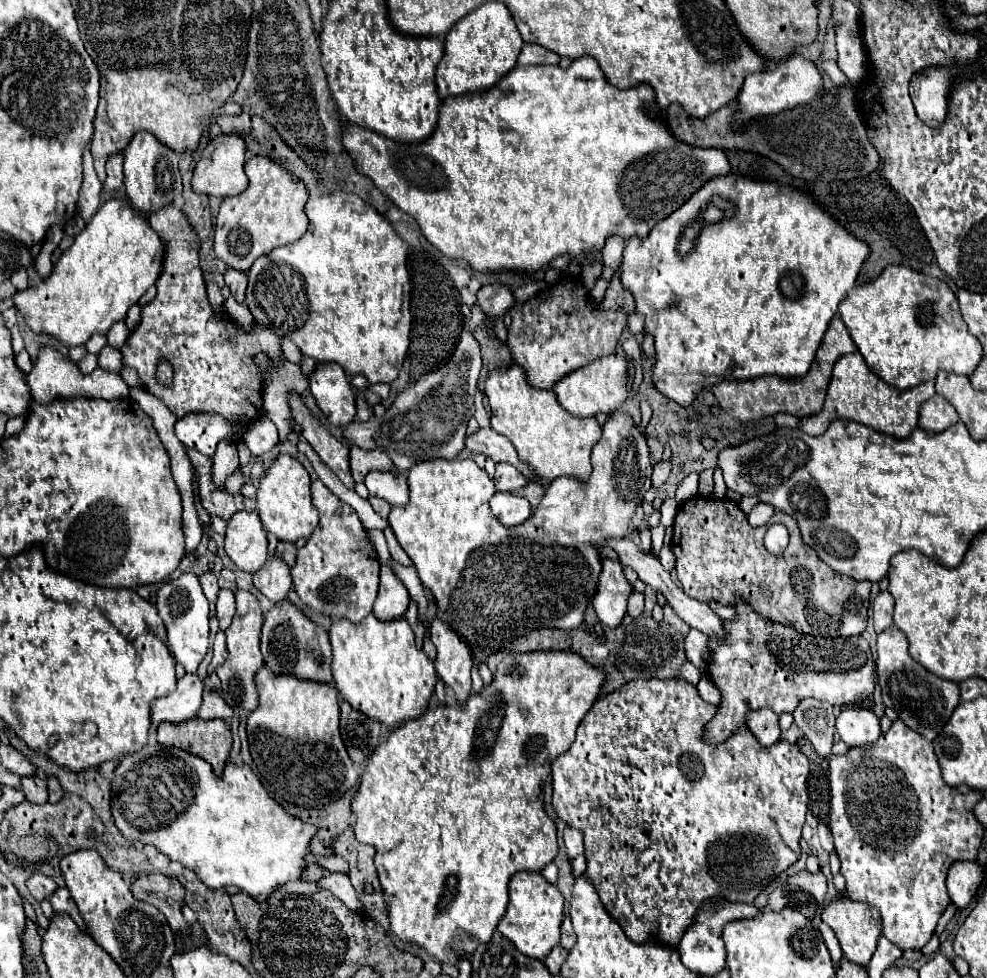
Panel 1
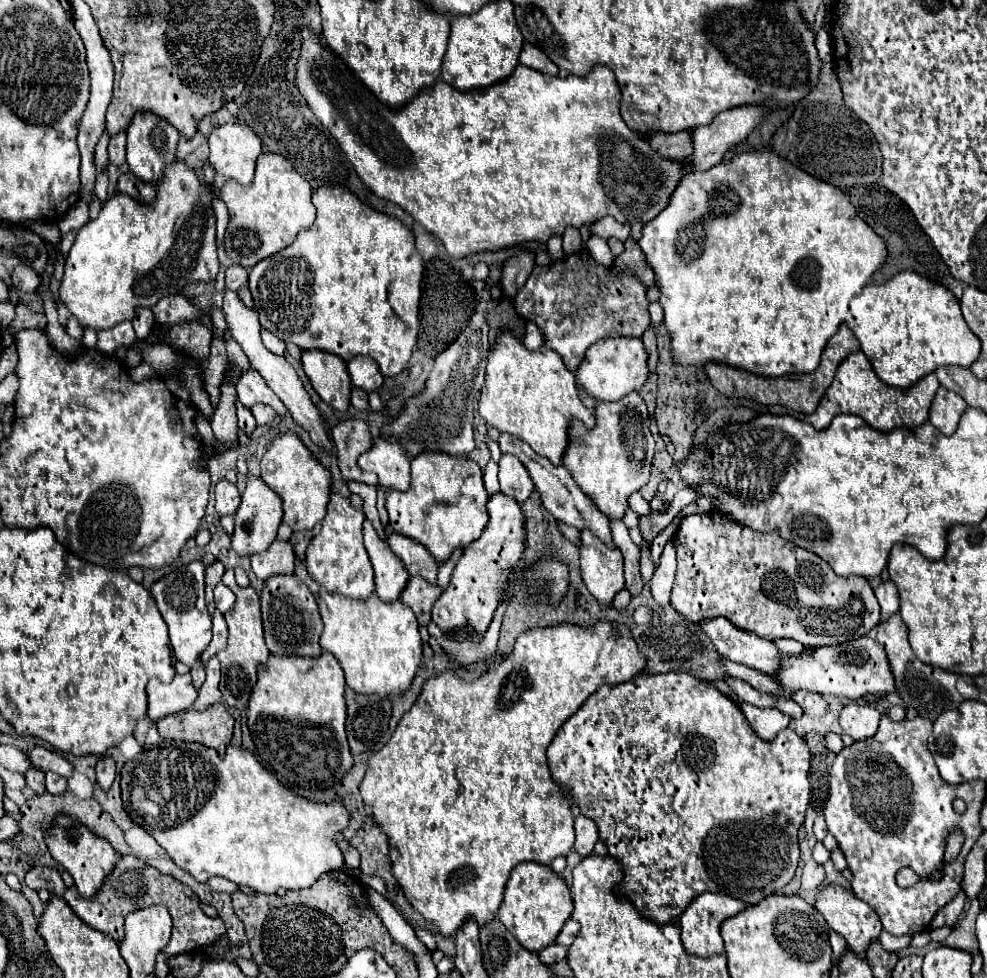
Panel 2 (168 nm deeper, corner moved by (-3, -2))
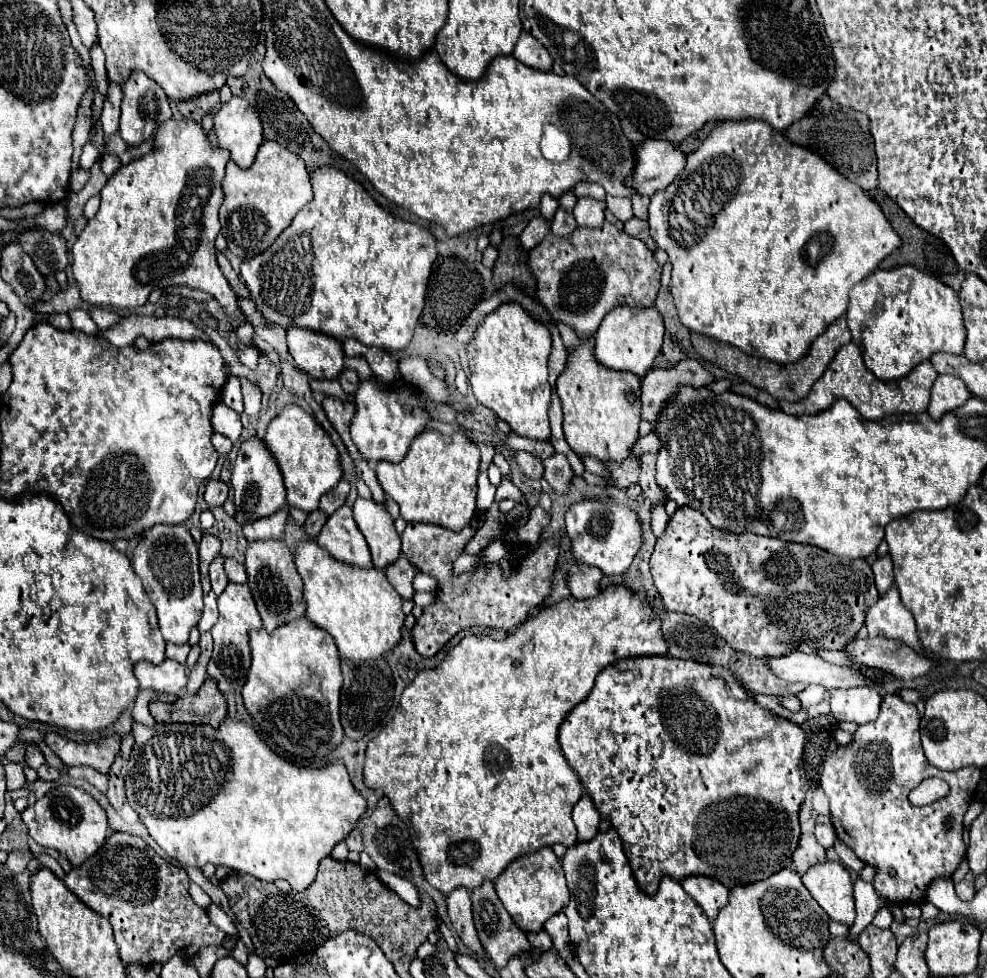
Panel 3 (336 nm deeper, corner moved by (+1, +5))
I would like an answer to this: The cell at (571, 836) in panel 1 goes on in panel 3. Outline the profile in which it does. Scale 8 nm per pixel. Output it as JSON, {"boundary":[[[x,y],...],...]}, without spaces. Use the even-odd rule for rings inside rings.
{"boundary":[[[587,793],[579,799],[579,803],[573,807],[573,823],[577,827],[577,841],[589,841],[589,837],[593,839],[597,835],[597,827],[599,827],[599,813],[591,801],[591,797],[587,797]]]}

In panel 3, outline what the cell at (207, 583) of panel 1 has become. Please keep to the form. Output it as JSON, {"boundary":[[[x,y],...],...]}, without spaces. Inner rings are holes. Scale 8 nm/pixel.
{"boundary":[[[203,535],[201,543],[199,543],[199,559],[201,559],[201,585],[203,585],[203,593],[207,595],[211,591],[211,583],[209,583],[209,565],[213,563],[213,559],[219,555],[221,549],[221,541],[215,535]]]}

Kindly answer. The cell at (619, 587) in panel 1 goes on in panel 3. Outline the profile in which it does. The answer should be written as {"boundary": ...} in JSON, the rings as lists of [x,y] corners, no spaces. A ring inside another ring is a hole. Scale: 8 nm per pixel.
{"boundary":[[[609,499],[575,503],[565,513],[565,531],[571,539],[575,561],[587,567],[597,567],[603,575],[623,575],[641,547],[641,523],[637,513],[623,505],[615,505]]]}

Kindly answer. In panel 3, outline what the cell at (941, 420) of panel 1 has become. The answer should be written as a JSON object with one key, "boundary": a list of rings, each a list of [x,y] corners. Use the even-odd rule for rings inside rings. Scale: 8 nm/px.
{"boundary":[[[939,375],[931,387],[931,403],[927,413],[937,421],[945,413],[951,413],[953,409],[961,407],[969,397],[971,393],[959,377]]]}

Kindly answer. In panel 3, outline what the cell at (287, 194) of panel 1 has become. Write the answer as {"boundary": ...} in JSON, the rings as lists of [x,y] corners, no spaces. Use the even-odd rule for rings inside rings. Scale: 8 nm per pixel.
{"boundary":[[[275,141],[261,143],[255,163],[249,169],[241,169],[229,161],[223,179],[223,193],[225,201],[219,209],[221,235],[227,239],[229,251],[241,259],[263,253],[279,233],[291,225],[297,211],[313,201],[305,163]]]}

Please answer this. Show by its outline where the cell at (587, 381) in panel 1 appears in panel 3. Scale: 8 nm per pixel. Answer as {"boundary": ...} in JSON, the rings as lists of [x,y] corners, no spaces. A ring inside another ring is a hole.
{"boundary":[[[655,307],[649,309],[613,309],[609,317],[599,325],[595,339],[593,355],[597,363],[601,363],[605,369],[613,371],[631,371],[639,379],[647,375],[647,371],[653,367],[653,361],[663,345],[663,319]]]}

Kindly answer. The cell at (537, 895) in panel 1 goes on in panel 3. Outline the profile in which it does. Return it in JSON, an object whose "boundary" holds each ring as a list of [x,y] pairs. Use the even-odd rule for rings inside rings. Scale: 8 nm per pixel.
{"boundary":[[[551,847],[539,849],[525,857],[517,857],[513,863],[509,863],[509,867],[501,873],[501,877],[497,877],[495,891],[507,913],[513,917],[517,927],[525,933],[541,931],[545,921],[557,915],[569,903],[567,879],[563,875],[561,861],[555,857]]]}

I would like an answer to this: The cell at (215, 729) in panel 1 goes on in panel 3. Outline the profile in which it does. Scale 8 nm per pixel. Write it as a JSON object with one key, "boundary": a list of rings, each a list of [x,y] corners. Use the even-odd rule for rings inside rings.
{"boundary":[[[207,677],[197,695],[183,695],[175,703],[149,703],[149,711],[157,723],[209,723],[217,729],[227,717],[227,701],[217,683]]]}

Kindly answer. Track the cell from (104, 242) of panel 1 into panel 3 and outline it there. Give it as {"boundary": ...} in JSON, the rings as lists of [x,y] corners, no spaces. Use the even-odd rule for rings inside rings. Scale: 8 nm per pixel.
{"boundary":[[[169,119],[159,125],[155,151],[121,167],[107,181],[101,189],[101,207],[97,215],[89,219],[71,249],[71,267],[81,299],[101,307],[135,309],[145,305],[155,289],[187,285],[211,293],[231,321],[245,321],[245,313],[237,305],[237,295],[229,287],[215,259],[215,237],[219,233],[217,211],[223,203],[221,181],[227,161],[229,153],[225,153],[225,149],[213,149],[199,123],[177,123]]]}

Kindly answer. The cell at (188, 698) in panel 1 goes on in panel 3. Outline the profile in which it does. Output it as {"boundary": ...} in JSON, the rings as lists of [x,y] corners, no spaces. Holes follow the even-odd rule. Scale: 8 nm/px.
{"boundary":[[[165,659],[161,665],[141,661],[135,665],[135,677],[141,689],[153,689],[169,695],[177,695],[187,685],[185,667],[173,659]]]}

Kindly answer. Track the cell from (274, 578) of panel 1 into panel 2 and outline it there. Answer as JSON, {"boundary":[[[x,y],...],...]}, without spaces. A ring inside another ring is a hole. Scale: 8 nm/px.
{"boundary":[[[275,540],[263,554],[251,556],[251,568],[261,580],[273,574],[293,574],[293,562],[293,546],[287,540]]]}

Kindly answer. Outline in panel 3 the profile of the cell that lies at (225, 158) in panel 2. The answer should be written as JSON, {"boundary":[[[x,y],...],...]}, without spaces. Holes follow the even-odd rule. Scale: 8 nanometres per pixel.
{"boundary":[[[233,97],[229,103],[221,105],[215,113],[213,129],[219,147],[231,153],[231,161],[235,161],[241,169],[253,165],[257,149],[263,141],[263,129],[259,115],[245,99]]]}

